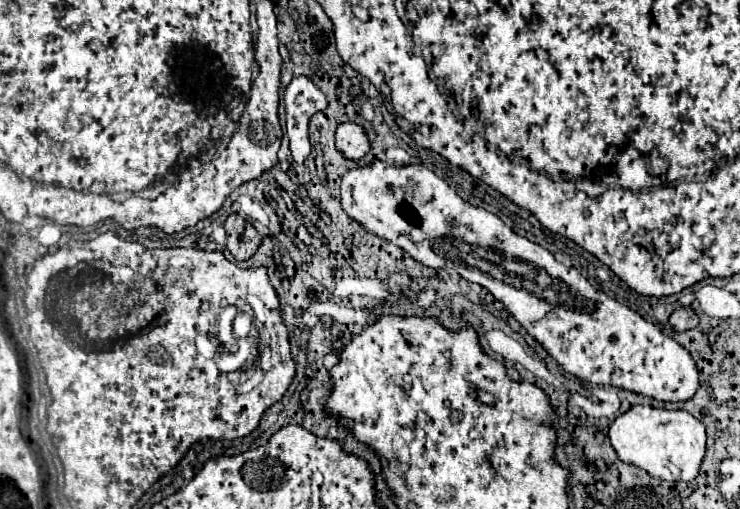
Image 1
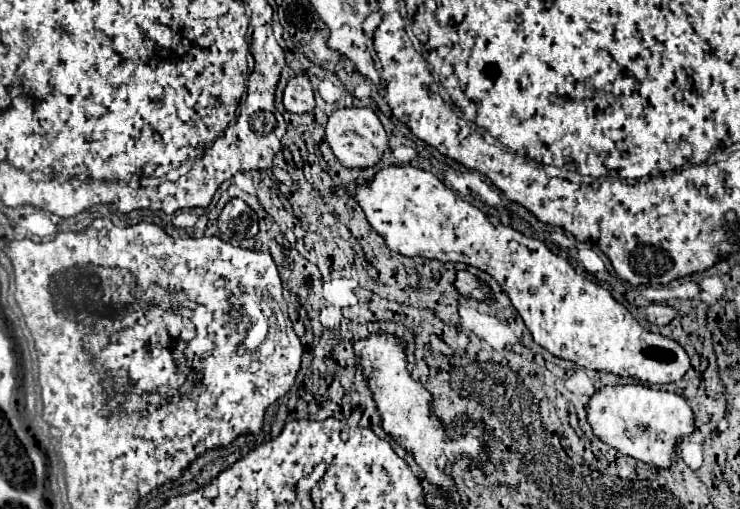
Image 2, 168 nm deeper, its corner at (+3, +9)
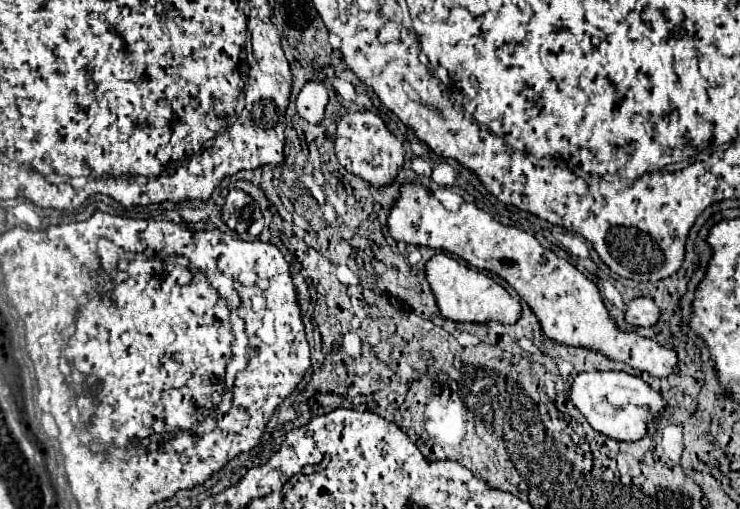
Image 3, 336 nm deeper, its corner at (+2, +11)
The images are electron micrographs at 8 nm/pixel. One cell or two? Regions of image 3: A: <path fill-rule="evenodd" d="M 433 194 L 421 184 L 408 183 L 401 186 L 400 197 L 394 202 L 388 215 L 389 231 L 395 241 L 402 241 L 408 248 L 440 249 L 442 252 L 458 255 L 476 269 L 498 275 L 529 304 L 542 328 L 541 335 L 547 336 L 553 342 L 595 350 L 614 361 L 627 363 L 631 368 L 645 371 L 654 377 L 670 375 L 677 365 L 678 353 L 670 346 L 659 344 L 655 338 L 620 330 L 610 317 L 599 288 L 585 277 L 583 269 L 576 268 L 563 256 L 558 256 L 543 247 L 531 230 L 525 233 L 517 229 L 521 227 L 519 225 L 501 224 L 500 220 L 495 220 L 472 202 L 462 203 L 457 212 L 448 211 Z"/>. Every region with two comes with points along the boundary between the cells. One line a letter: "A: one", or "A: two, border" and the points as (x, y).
A: one

